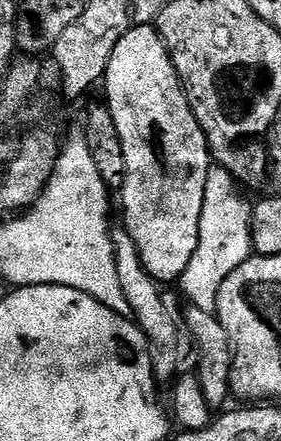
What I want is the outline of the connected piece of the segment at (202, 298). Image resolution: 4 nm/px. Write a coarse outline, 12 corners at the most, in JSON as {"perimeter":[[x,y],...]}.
{"perimeter":[[212,164],[188,302],[214,314],[224,280],[253,255],[251,203]]}

